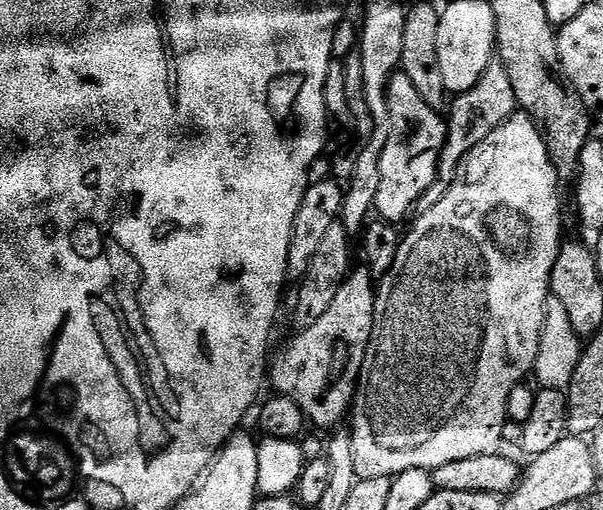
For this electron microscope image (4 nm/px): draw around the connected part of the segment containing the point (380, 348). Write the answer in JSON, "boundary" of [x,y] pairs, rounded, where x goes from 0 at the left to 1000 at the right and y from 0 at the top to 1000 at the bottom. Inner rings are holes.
{"boundary":[[[856,220],[854,225],[841,239],[833,239],[818,259],[811,259],[811,267],[804,267],[804,275],[798,275],[798,282],[791,282],[791,290],[784,290],[761,318],[761,325],[755,331],[755,349],[748,355],[748,367],[738,376],[738,384],[731,384],[731,392],[725,392],[725,400],[718,400],[718,408],[700,414],[693,424],[695,429],[682,443],[677,459],[667,461],[662,484],[658,486],[658,502],[652,510],[652,518],[645,525],[645,533],[627,555],[622,573],[622,602],[619,604],[619,643],[612,659],[612,675],[605,690],[605,706],[602,720],[595,731],[595,755],[589,761],[589,786],[585,802],[579,812],[579,841],[582,845],[582,861],[585,863],[585,918],[589,920],[590,939],[605,937],[653,937],[657,929],[672,925],[673,922],[723,922],[731,918],[731,910],[751,910],[751,902],[778,902],[778,894],[798,894],[799,890],[816,888],[823,880],[821,873],[829,873],[833,865],[833,839],[844,825],[841,818],[841,786],[844,784],[844,769],[851,769],[854,757],[862,755],[869,747],[867,741],[882,731],[887,722],[887,708],[894,696],[894,669],[897,667],[897,651],[900,649],[900,614],[904,612],[904,588],[914,576],[914,535],[917,533],[917,518],[927,500],[927,484],[930,480],[930,465],[927,467],[927,357],[920,324],[914,320],[914,308],[907,302],[907,280],[902,278],[896,249],[882,235],[879,227],[866,220]]]}

